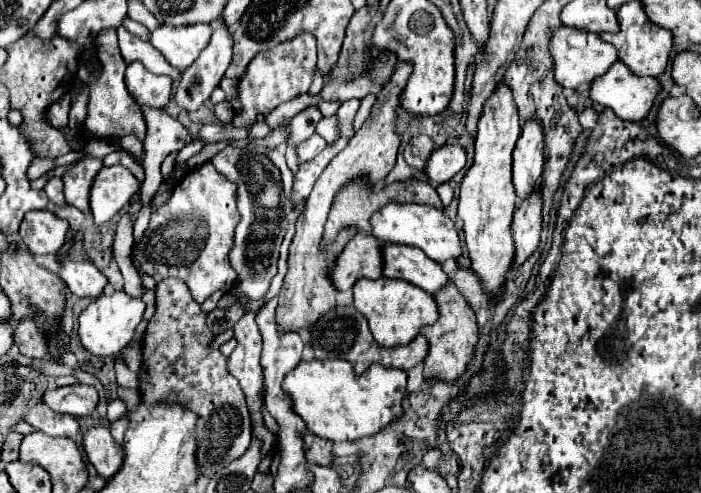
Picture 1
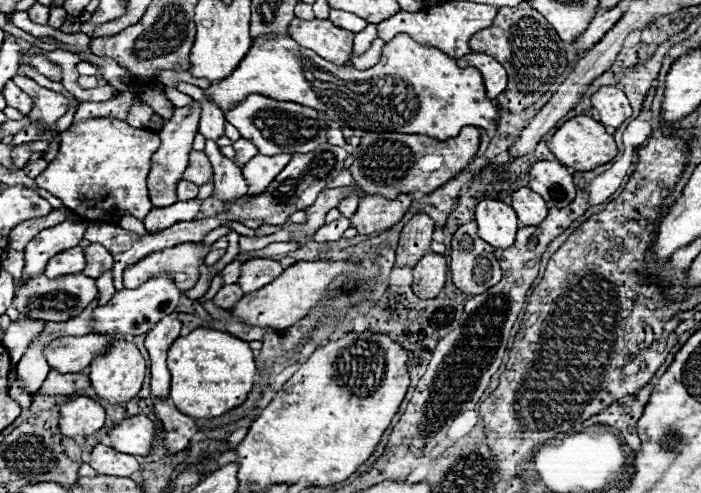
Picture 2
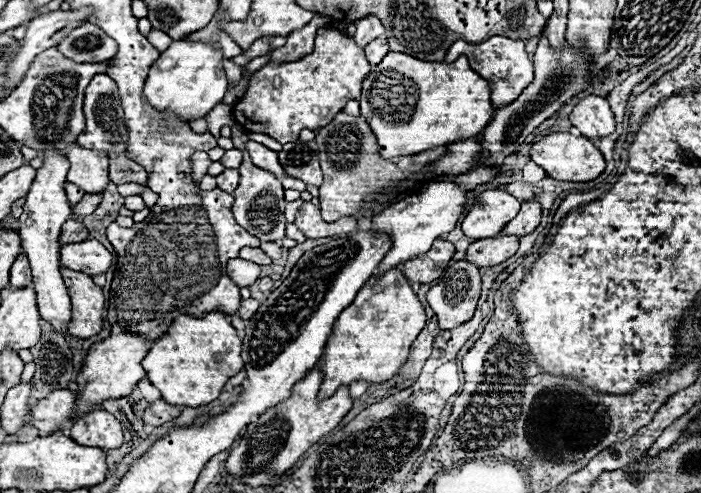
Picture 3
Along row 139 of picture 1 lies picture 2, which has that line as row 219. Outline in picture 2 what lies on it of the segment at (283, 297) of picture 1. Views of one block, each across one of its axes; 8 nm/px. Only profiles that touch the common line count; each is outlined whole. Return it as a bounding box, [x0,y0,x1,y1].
[352,194,414,234]

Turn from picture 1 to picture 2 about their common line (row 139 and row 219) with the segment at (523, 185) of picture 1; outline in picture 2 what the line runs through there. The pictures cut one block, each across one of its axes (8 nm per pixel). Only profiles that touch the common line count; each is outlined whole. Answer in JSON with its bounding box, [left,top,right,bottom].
[512,186,548,226]

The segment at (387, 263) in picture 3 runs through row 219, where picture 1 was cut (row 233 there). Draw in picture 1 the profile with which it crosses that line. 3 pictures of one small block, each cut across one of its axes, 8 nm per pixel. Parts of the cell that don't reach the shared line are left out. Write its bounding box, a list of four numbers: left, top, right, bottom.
[370,202,462,262]

